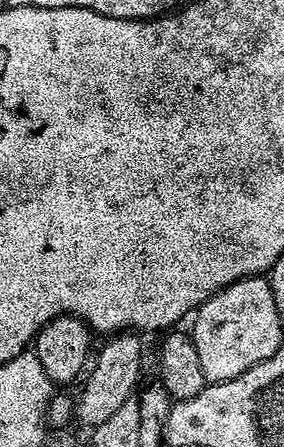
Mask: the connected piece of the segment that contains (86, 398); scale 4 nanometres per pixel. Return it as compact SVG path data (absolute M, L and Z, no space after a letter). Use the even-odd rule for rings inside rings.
M116 333L109 339L112 340L97 355L95 352L90 363L90 374L83 380L85 383L80 391L80 399L78 395L74 403L75 422L80 422L85 429L102 425L106 417L111 417L119 407L126 405L128 399L137 394L142 383L140 366L144 363L144 351L140 348L141 336L136 333Z

